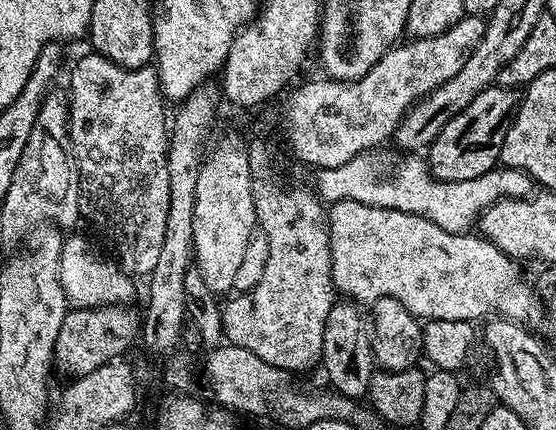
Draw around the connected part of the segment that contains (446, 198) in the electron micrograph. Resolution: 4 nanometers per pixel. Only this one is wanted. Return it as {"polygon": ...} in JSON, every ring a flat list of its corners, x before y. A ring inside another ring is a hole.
{"polygon":[[367,151,353,157,343,166,333,169,318,169,313,186,320,201,330,204,351,199,355,203,370,207,389,208,406,214,419,215,431,223,454,234,468,233,478,221,482,211,503,198,528,197,535,187,530,175,522,170,498,166,473,180,441,181,434,177,430,165,418,155,409,154,398,163,379,155,378,151]]}

